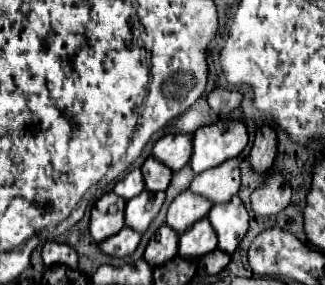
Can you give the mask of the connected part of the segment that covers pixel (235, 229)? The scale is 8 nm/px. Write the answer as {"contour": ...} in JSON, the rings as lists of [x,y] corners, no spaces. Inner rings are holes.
{"contour":[[[236,195],[230,205],[214,205],[208,213],[208,221],[218,235],[218,249],[234,253],[248,229],[248,211],[244,209],[240,197]]]}

